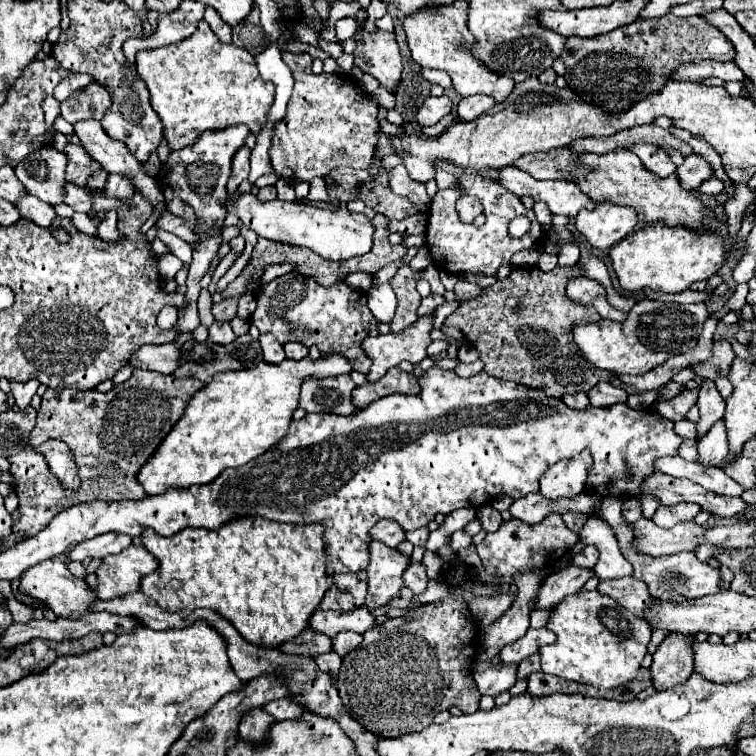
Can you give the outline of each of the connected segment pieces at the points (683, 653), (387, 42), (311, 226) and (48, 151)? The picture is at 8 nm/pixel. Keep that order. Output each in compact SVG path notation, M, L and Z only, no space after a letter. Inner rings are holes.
M668 635L662 645L658 647L658 651L652 655L652 685L656 691L666 691L674 685L682 685L686 683L686 679L690 677L690 673L694 673L692 665L694 659L690 659L692 655L692 643L694 637L692 635Z
M364 31L358 47L354 49L356 65L378 79L380 87L394 93L402 79L402 57L394 33L378 31L368 35Z
M240 193L238 197L228 195L224 207L228 213L238 215L238 219L248 229L256 231L258 237L308 247L328 261L350 259L368 253L372 247L372 233L374 233L372 221L360 213L350 213L348 209L322 209L312 203L304 205L304 203L280 201L280 199L260 201L252 193Z
M44 147L22 159L14 171L30 195L54 207L64 203L66 163L68 157L62 151Z

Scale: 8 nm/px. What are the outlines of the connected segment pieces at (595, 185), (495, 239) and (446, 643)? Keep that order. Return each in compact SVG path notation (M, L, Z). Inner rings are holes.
M614 149L608 155L594 155L594 153L578 153L580 161L584 165L594 167L590 175L570 175L566 179L572 179L580 185L580 189L592 199L592 201L610 201L616 205L628 205L636 209L638 219L642 223L666 223L670 227L684 225L692 231L698 231L702 225L706 225L706 213L708 209L702 205L702 201L696 197L694 191L688 191L682 187L680 179L672 173L670 177L656 177L650 173L642 161L630 151L630 149Z
M464 173L458 177L458 187L450 187L450 189L440 189L432 201L430 201L430 211L428 211L428 229L426 229L426 245L430 249L432 261L438 269L448 271L448 273L456 273L456 275L490 275L494 277L496 271L504 265L510 263L512 255L524 249L530 249L534 245L540 245L544 239L544 229L542 225L536 221L534 211L526 209L520 201L520 197L510 195L498 181L492 179L484 179L478 173ZM462 195L474 195L482 201L484 205L484 215L486 215L486 223L482 227L476 225L462 225L458 221L458 211L456 211L456 201ZM518 215L526 215L532 221L530 231L520 237L514 239L508 233L508 223L518 217ZM470 265L480 265L480 267L470 267Z
M444 597L420 607L406 617L388 619L374 631L366 631L360 647L342 659L336 689L352 719L380 737L398 737L406 731L420 731L432 723L436 713L452 707L458 707L462 713L470 715L478 711L480 695L474 687L474 681L462 673L462 667L472 665L476 643L478 627L464 599Z

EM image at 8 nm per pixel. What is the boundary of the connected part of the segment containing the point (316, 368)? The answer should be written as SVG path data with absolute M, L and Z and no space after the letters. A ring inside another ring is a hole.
M330 355L316 363L310 359L284 359L278 365L262 361L252 369L214 375L214 379L188 401L184 415L164 437L154 455L138 469L138 483L144 485L148 495L160 495L170 485L190 487L210 483L222 469L240 467L256 459L286 435L286 427L298 407L304 377L328 377L350 371L352 367L344 355Z

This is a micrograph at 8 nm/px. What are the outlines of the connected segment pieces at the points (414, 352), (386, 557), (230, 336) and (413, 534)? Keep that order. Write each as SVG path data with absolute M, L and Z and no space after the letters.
M434 315L420 317L418 323L414 323L414 327L408 327L400 333L388 333L364 339L362 349L372 361L368 371L370 383L380 381L390 367L396 367L402 361L420 363L426 357L426 347L432 343L430 339L432 317Z
M372 541L370 543L370 565L368 565L368 597L366 597L366 607L370 609L378 609L378 607L384 607L386 603L390 603L392 599L398 599L400 597L400 589L404 587L404 571L408 569L410 565L410 557L404 555L402 551L398 549L392 549L392 547L386 547L384 543L380 541Z
M214 323L214 325L210 327L210 337L208 337L210 343L228 345L228 343L232 343L234 339L236 339L236 335L234 335L230 323Z
M420 527L416 531L406 531L406 539L412 541L412 545L416 547L426 547L426 539L428 539L428 529L426 527Z

